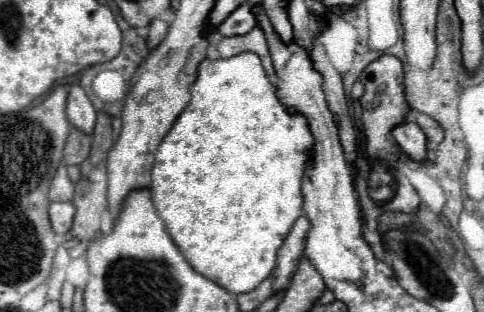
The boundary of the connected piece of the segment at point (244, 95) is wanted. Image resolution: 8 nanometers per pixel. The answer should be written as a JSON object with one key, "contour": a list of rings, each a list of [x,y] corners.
{"contour":[[[239,53],[231,59],[217,59],[217,61],[205,59],[199,65],[199,77],[191,85],[191,101],[183,109],[183,113],[177,117],[173,129],[165,135],[163,143],[159,145],[157,155],[155,155],[155,165],[151,167],[151,183],[147,187],[153,197],[153,205],[159,213],[159,217],[165,221],[167,233],[171,235],[171,239],[175,241],[175,245],[179,247],[183,257],[191,263],[191,267],[197,273],[205,275],[207,279],[211,279],[213,283],[217,283],[219,287],[223,287],[225,291],[229,291],[233,295],[253,291],[263,279],[267,279],[273,273],[275,263],[277,263],[277,251],[283,245],[283,239],[291,231],[297,217],[303,215],[301,185],[303,185],[307,161],[311,159],[313,143],[315,141],[311,139],[311,129],[307,127],[307,119],[303,119],[303,115],[299,115],[299,113],[291,113],[287,107],[283,107],[283,103],[277,97],[275,85],[269,81],[269,77],[261,65],[261,59],[255,53]]]}

